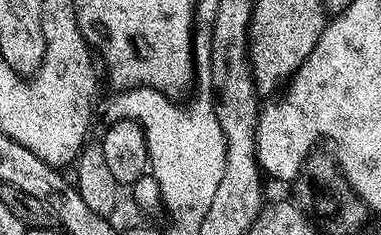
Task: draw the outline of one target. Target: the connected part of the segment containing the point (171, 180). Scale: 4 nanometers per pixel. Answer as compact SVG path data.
M129 87L109 105L110 118L129 118L141 125L146 137L146 147L149 152L148 168L161 185L161 200L163 205L173 205L173 209L208 209L215 196L217 182L223 178L225 163L225 137L217 118L215 97L212 92L201 93L189 109L176 105L162 90L156 89L150 93L147 87Z

